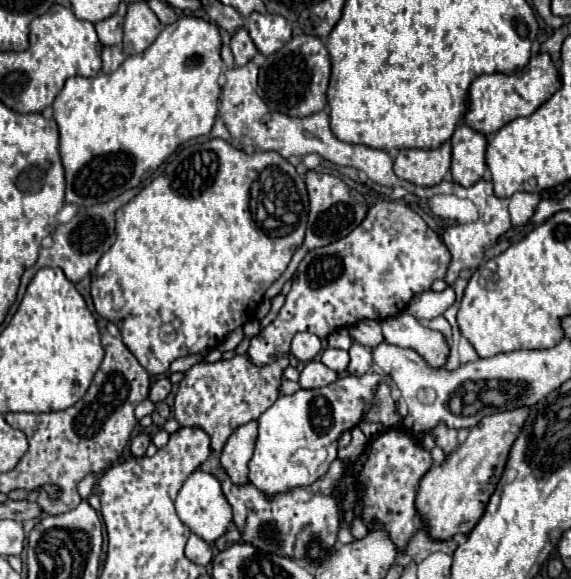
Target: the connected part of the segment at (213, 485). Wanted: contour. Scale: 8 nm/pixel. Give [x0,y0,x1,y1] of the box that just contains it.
[175,469,233,543]

